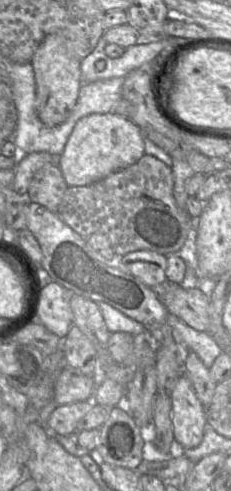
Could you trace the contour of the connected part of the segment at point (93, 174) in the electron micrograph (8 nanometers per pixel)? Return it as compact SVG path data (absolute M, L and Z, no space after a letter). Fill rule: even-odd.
M114 113L91 114L76 123L57 164L68 187L88 186L135 164L145 155L144 149L143 130L132 119Z

